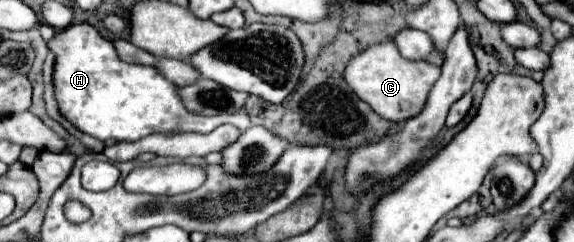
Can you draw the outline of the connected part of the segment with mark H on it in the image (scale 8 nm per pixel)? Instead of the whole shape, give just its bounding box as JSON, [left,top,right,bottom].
[49,24,251,140]

